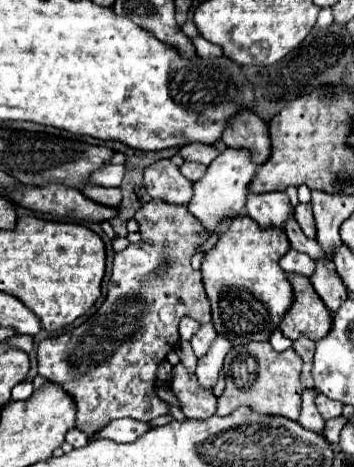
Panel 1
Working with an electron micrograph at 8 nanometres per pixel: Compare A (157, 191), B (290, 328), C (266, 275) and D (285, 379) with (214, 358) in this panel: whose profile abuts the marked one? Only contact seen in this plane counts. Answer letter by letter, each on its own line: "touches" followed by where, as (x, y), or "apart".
A: apart
B: apart
C: touches (227, 338)
D: touches (224, 358)

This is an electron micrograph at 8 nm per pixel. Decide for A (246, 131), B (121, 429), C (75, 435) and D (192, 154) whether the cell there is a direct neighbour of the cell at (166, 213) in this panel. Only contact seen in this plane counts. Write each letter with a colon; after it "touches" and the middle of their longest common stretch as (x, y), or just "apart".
A: apart
B: touches (119, 418)
C: touches (83, 431)
D: apart

